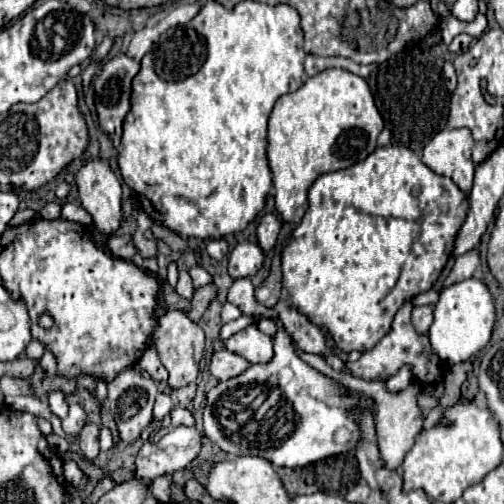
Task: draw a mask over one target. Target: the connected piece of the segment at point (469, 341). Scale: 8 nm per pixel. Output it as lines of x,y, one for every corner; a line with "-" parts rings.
468,278
442,290
440,300
434,306
434,322
430,326
428,338
430,338
432,350
446,364
452,366
478,354
490,342
494,324
496,324
496,308
494,308
492,294
488,292
482,280

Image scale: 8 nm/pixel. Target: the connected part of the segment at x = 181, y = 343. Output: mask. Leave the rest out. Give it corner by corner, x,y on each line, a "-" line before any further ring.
170,310
164,316
160,316
156,328
150,334
148,348
158,352
158,358
162,362
162,366
168,370
168,374
170,374
170,378
168,378
170,390
184,388
186,384
190,384
190,382
194,382
198,378
198,364
200,364
202,352
204,352
204,332
184,312

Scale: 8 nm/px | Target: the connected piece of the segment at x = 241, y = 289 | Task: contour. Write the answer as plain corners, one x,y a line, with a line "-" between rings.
238,278
228,290
228,300
232,304
240,306
244,314
262,314
262,316
268,316
268,318
278,318
274,310
256,302
254,286
252,286
250,278

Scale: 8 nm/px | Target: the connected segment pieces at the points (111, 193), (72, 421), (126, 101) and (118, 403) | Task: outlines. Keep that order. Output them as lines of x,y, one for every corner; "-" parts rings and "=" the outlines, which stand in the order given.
88,160
76,174
82,208
92,216
102,236
112,236
122,224
122,188
104,160
=
72,404
68,416
62,420
62,428
68,436
78,436
82,426
86,426
86,410
80,404
=
126,54
110,58
94,78
94,102
100,128
106,134
118,134
124,116
130,110
130,84
138,74
140,64
=
134,368
122,370
112,382
108,382
108,408
116,420
122,442
132,444
140,436
140,432
152,422
152,408
156,396
158,384
146,374
136,374

